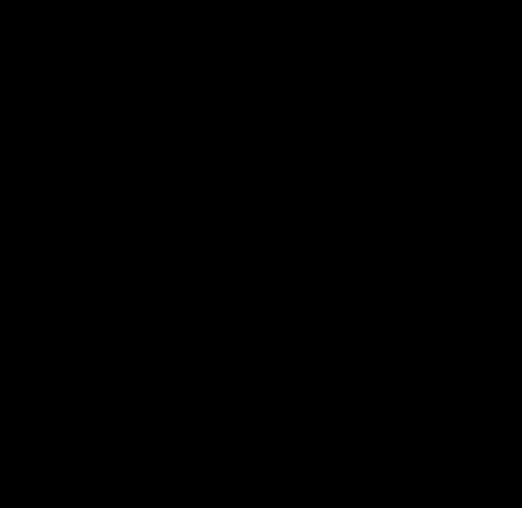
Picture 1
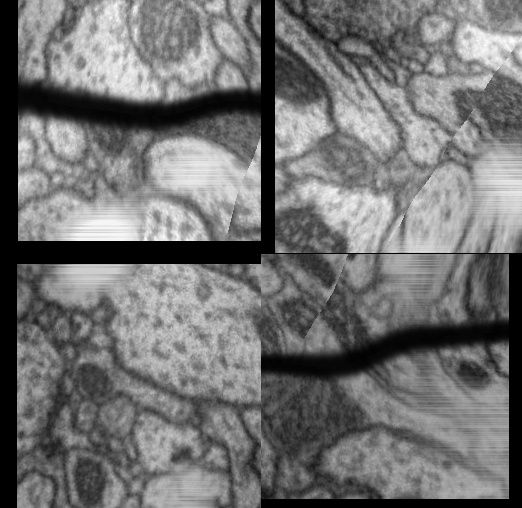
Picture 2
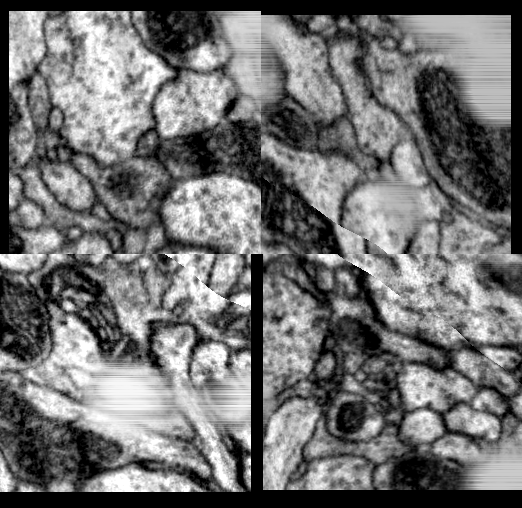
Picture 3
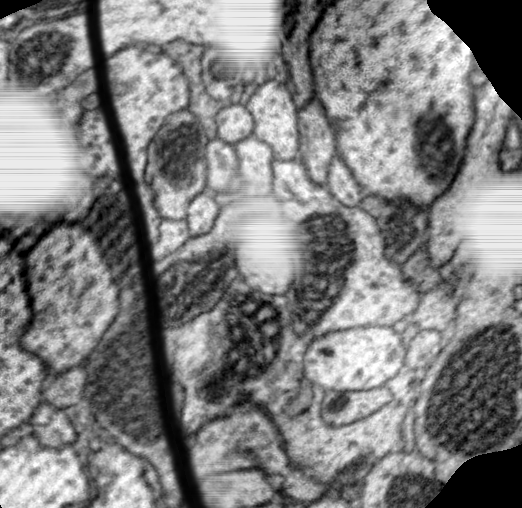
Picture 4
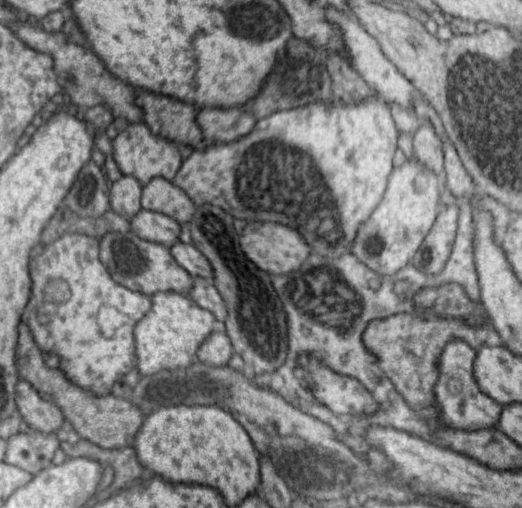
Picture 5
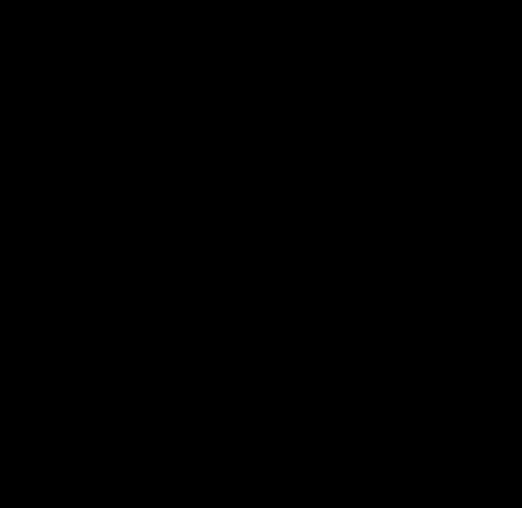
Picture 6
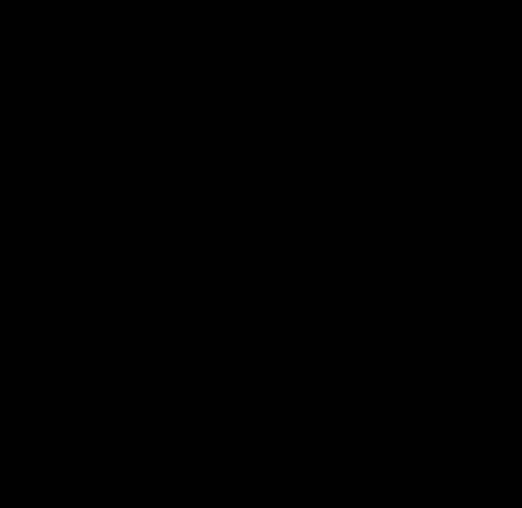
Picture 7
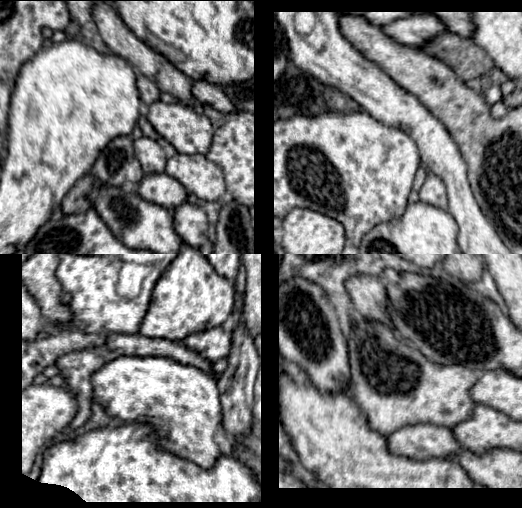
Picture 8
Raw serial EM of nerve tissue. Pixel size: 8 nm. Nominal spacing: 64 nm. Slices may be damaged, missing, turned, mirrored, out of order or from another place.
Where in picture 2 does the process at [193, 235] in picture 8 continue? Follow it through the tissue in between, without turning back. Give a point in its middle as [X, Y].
[230, 43]

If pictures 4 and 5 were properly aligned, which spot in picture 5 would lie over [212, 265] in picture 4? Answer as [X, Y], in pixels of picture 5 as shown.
[255, 290]

